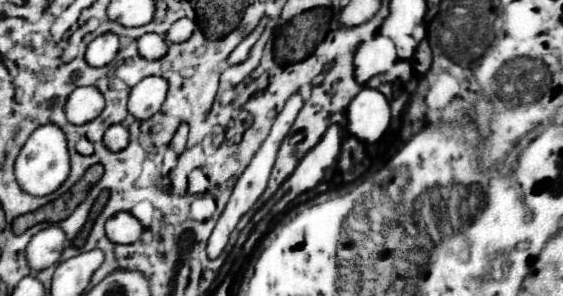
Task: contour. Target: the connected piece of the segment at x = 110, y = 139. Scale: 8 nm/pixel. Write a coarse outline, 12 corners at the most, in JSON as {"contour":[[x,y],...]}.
{"contour":[[123,123],[105,131],[105,147],[121,151],[129,145],[129,129]]}

